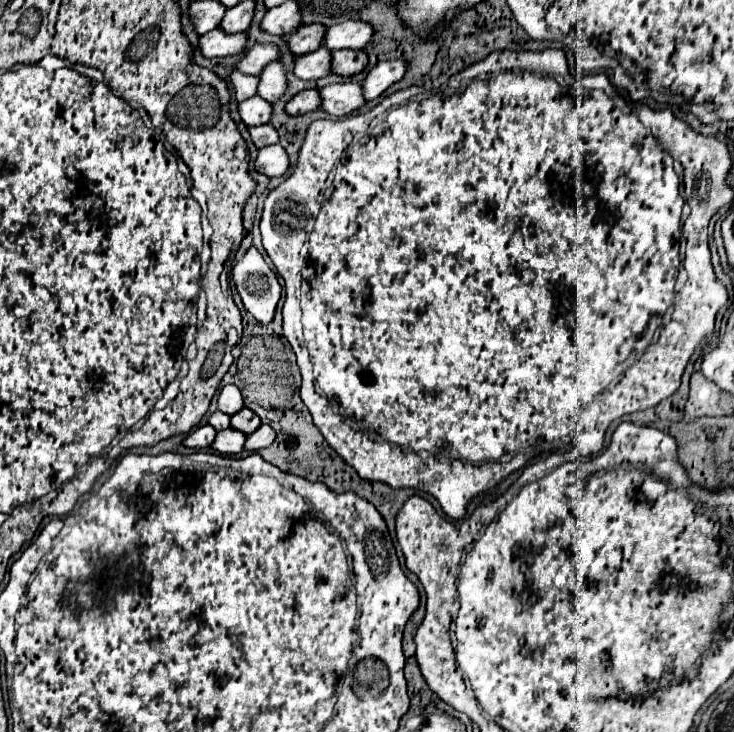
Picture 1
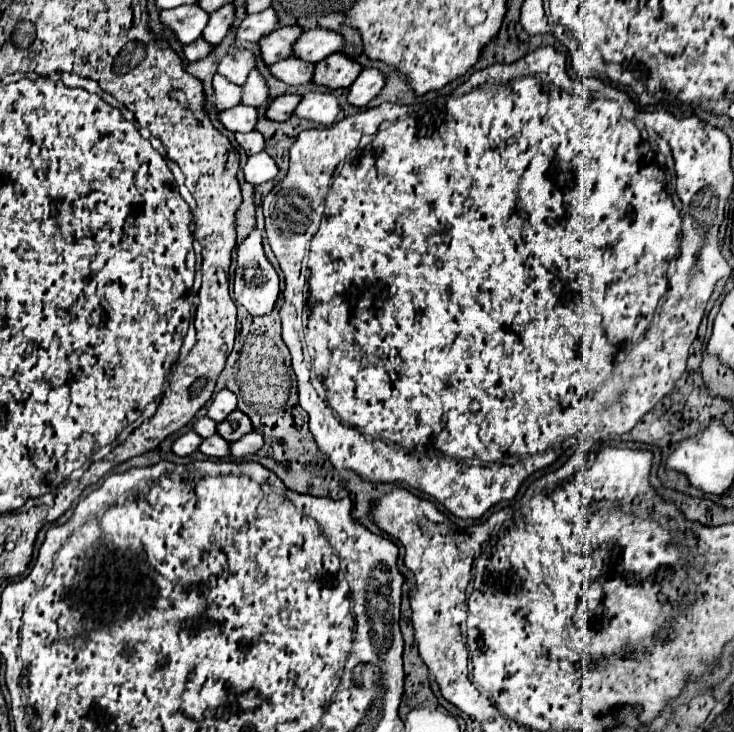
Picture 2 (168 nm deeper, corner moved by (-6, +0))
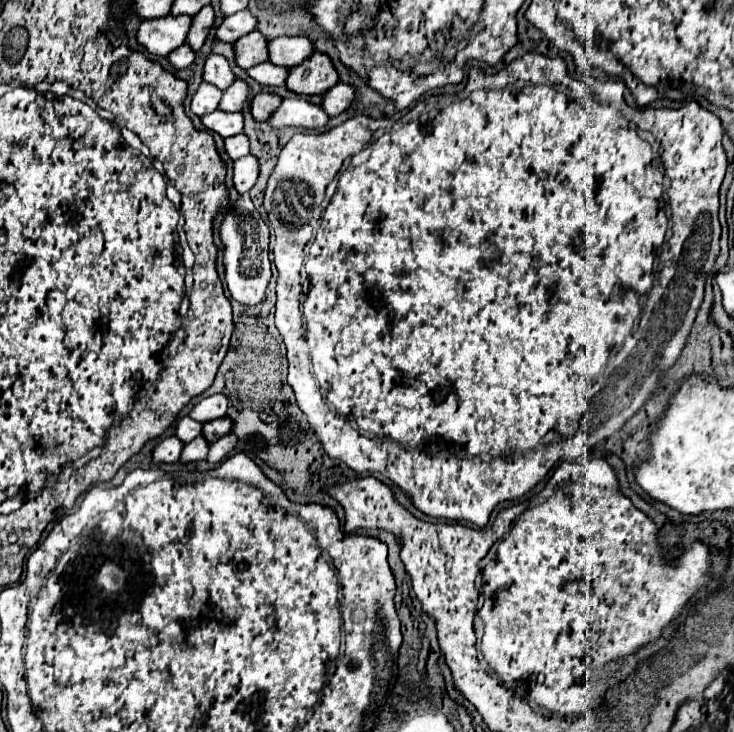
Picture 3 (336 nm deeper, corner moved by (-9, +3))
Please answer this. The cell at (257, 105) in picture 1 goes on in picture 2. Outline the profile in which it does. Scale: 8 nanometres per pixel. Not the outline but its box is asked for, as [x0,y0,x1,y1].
[218,104,258,132]

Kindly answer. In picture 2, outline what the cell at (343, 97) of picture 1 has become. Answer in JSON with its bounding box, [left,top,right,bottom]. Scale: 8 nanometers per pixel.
[294,92,340,126]

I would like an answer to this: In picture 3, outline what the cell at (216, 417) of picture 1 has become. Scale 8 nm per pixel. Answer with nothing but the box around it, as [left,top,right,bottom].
[173,417,201,443]

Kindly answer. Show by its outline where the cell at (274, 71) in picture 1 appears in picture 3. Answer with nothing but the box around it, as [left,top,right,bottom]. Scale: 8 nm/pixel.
[217,79,247,111]

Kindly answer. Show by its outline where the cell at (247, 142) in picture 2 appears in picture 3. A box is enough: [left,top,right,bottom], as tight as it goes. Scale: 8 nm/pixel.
[225,133,249,159]

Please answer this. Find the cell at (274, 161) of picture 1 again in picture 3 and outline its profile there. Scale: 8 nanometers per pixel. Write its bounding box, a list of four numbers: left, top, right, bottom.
[233,155,257,195]

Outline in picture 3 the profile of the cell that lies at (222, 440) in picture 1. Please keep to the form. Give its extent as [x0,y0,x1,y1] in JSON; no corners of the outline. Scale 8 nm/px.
[179,437,209,463]

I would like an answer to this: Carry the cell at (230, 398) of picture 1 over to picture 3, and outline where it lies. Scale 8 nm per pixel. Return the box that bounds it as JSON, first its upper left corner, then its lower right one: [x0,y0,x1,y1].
[189,395,227,423]

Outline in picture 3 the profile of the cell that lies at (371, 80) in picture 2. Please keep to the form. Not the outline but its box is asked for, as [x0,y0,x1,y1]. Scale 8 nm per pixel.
[321,83,355,117]

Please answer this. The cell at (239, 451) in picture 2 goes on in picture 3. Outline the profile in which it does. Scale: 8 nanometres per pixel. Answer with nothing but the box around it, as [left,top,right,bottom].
[207,435,237,463]

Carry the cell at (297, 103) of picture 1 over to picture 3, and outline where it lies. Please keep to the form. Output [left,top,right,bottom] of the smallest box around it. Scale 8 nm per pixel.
[251,93,281,121]

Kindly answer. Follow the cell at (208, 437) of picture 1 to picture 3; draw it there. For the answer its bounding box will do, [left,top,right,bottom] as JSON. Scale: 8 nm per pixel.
[153,437,181,463]

